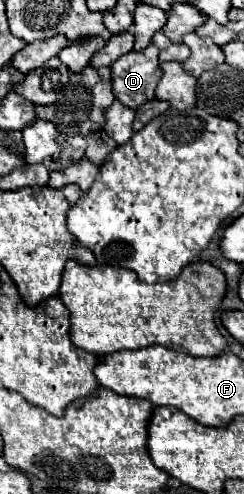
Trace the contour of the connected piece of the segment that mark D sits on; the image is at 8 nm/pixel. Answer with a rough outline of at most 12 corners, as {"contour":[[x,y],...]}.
{"contour":[[149,44],[111,64],[113,94],[127,108],[155,98],[159,52]]}

